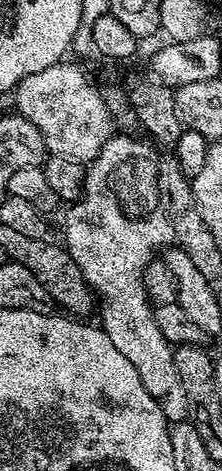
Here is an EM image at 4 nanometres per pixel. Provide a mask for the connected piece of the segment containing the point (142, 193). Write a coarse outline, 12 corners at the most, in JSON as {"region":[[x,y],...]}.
{"region":[[110,136],[63,247],[166,420],[187,417],[145,271],[174,243],[158,149]]}

